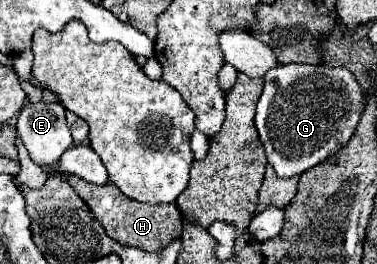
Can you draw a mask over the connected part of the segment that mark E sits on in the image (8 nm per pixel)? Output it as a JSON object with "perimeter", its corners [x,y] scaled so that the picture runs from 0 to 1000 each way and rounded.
{"perimeter":[[[117,383],[69,390],[48,436],[42,481],[48,481],[48,504],[80,580],[80,602],[106,633],[143,625],[159,602],[159,587],[180,557],[191,557],[191,511],[175,473],[175,413],[159,390],[117,390]]]}

